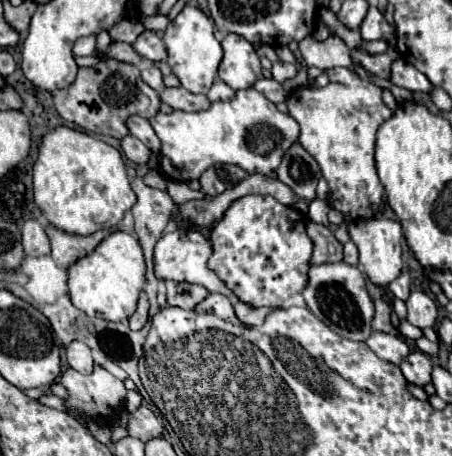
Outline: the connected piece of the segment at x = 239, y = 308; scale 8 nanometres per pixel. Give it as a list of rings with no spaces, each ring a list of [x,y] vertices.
[[[236,301],[236,303],[234,303],[234,313],[236,313],[236,317],[240,319],[242,325],[254,327],[254,325],[262,325],[262,321],[264,321],[266,315],[270,313],[270,309],[264,309],[264,307],[262,307],[262,309],[252,309],[250,305]]]

